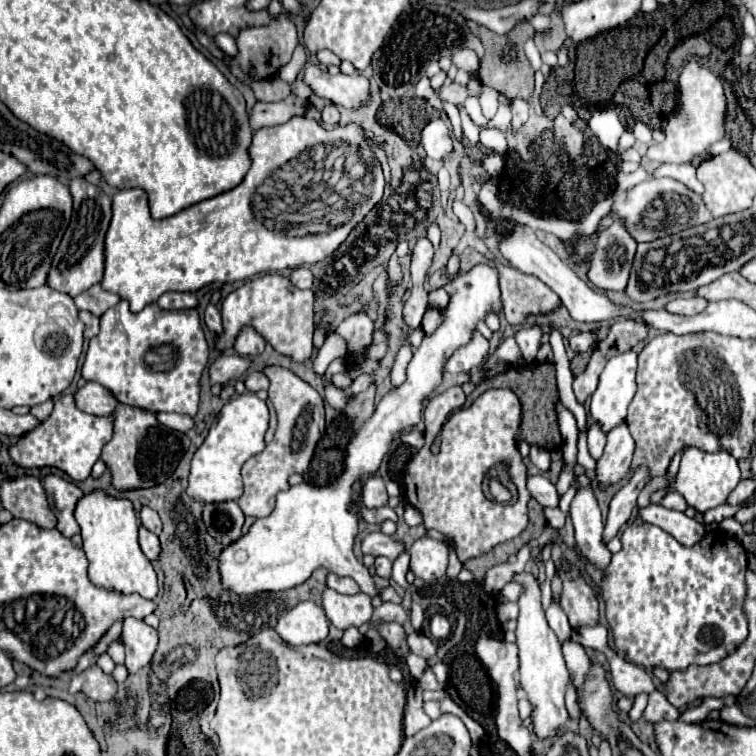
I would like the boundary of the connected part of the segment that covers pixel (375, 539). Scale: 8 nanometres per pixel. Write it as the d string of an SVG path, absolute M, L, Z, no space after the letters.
M381 530L377 532L371 532L365 540L363 540L363 546L361 546L363 554L373 554L373 556L385 556L389 560L395 560L399 554L405 552L405 544L395 540L393 536L387 536L383 534Z

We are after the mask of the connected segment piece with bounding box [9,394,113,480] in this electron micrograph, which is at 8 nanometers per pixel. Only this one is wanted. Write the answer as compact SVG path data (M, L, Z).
M65 394L55 400L55 408L47 420L43 420L35 430L23 434L9 454L15 464L23 468L43 468L55 466L63 470L71 480L85 480L91 474L93 464L101 456L101 448L113 436L113 416L95 416L77 410L73 396Z

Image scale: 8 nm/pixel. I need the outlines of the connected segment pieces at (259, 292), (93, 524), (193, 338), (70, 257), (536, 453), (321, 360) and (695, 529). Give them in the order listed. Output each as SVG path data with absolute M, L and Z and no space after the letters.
M265 274L257 280L245 282L221 304L221 318L223 318L223 332L215 336L217 350L227 350L235 344L237 334L245 326L253 326L263 338L273 346L275 352L295 360L307 362L313 354L313 304L315 292L299 290L291 284L291 280L283 274Z
M95 488L83 494L75 506L75 520L81 528L83 550L89 560L89 580L111 592L119 594L141 594L143 598L155 598L157 574L151 562L143 556L137 542L137 516L131 500L113 498L105 490Z
M125 299L120 300L117 309L118 320L113 308L101 316L101 332L91 338L85 354L81 368L83 378L105 386L121 404L149 412L181 412L195 416L199 378L209 356L197 310L155 312L153 306L145 306L134 314Z
M71 180L69 188L73 196L73 218L53 258L47 284L55 290L77 296L103 278L103 244L111 222L111 200L101 188L89 184L87 180Z
M531 446L529 458L531 458L531 462L533 462L537 468L541 468L541 470L547 470L547 468L549 468L549 462L552 461L551 458L549 458L549 452L543 450L543 448L537 448L537 446Z
M331 334L327 336L323 348L317 352L315 360L313 360L313 372L317 376L323 376L325 374L325 368L329 366L329 362L333 358L341 358L341 354L347 354L347 344L345 340L339 336L339 334Z
M649 504L647 508L639 510L639 516L645 522L655 524L667 534L671 534L683 546L695 546L705 536L705 526L699 524L695 518L685 516L685 512L663 508L659 504Z

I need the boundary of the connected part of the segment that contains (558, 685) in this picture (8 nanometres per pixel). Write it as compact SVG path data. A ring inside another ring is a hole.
M519 574L515 576L515 580L525 586L525 592L519 598L521 612L519 612L517 630L515 630L517 646L519 646L519 684L527 692L529 702L533 704L533 712L531 712L533 732L537 738L545 740L545 738L557 736L569 718L565 708L569 670L561 654L561 644L545 620L545 612L539 600L537 580L531 574Z

